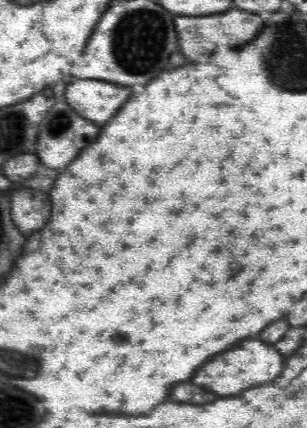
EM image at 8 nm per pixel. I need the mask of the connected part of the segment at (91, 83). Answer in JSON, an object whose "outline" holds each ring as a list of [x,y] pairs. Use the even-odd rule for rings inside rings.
{"outline":[[[78,79],[67,87],[65,95],[70,107],[74,107],[78,115],[86,115],[86,119],[94,119],[96,123],[112,119],[132,93],[128,87],[96,79]]]}

